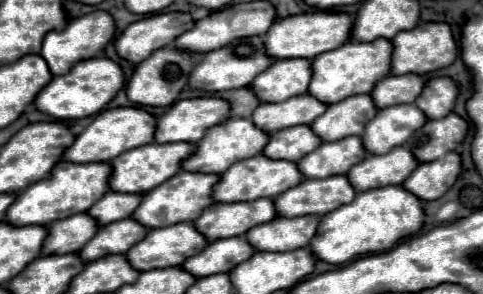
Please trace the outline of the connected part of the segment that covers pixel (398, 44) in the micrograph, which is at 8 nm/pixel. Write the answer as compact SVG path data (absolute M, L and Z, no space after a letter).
M419 22L413 30L399 32L393 40L393 54L391 54L391 74L427 74L439 68L449 66L457 56L457 44L451 36L447 24L437 22Z

